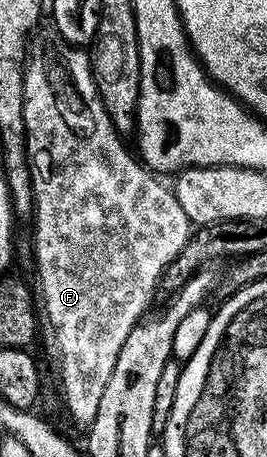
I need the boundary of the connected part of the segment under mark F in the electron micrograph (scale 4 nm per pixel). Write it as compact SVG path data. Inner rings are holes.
M41 27L39 31L31 37L28 45L28 54L24 61L24 121L26 122L26 146L28 147L28 165L30 166L30 178L32 179L32 193L34 194L34 221L36 220L36 229L32 232L32 256L36 259L36 284L38 289L38 304L42 309L42 316L48 319L48 328L52 331L52 344L56 347L56 356L60 359L60 392L64 395L64 404L68 407L68 412L72 415L72 420L76 424L84 424L90 426L94 422L94 418L98 414L98 402L102 402L102 390L106 390L106 382L110 382L110 374L114 374L114 362L118 362L118 354L122 350L122 342L126 342L126 338L130 334L130 330L134 330L134 326L139 324L145 312L148 303L152 300L152 294L156 294L160 282L161 274L166 270L166 266L170 266L170 262L174 262L174 258L178 258L178 254L182 250L182 246L186 246L190 235L190 222L186 218L182 206L178 206L178 198L172 193L171 187L166 183L163 184L161 177L157 173L149 170L135 155L128 153L128 148L120 133L114 130L114 126L110 122L110 118L106 114L106 106L102 106L102 98L96 89L94 82L94 74L92 73L92 62L89 53L83 47L66 42L66 38L59 36L55 27Z

